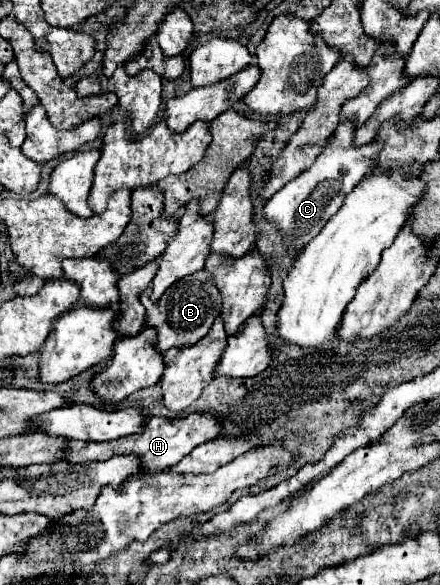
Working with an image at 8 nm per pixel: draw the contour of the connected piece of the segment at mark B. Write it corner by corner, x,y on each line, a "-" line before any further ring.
197,271
189,277
183,277
181,281
171,285
157,303
149,301
149,289
143,291
139,299
147,309
145,327
153,327
157,331
155,347
159,353
167,353
173,347
177,349
193,347
199,339
203,339
209,333
213,321
219,317
221,311
221,301
219,301
221,297
217,297
217,287
213,285
213,279
205,271

